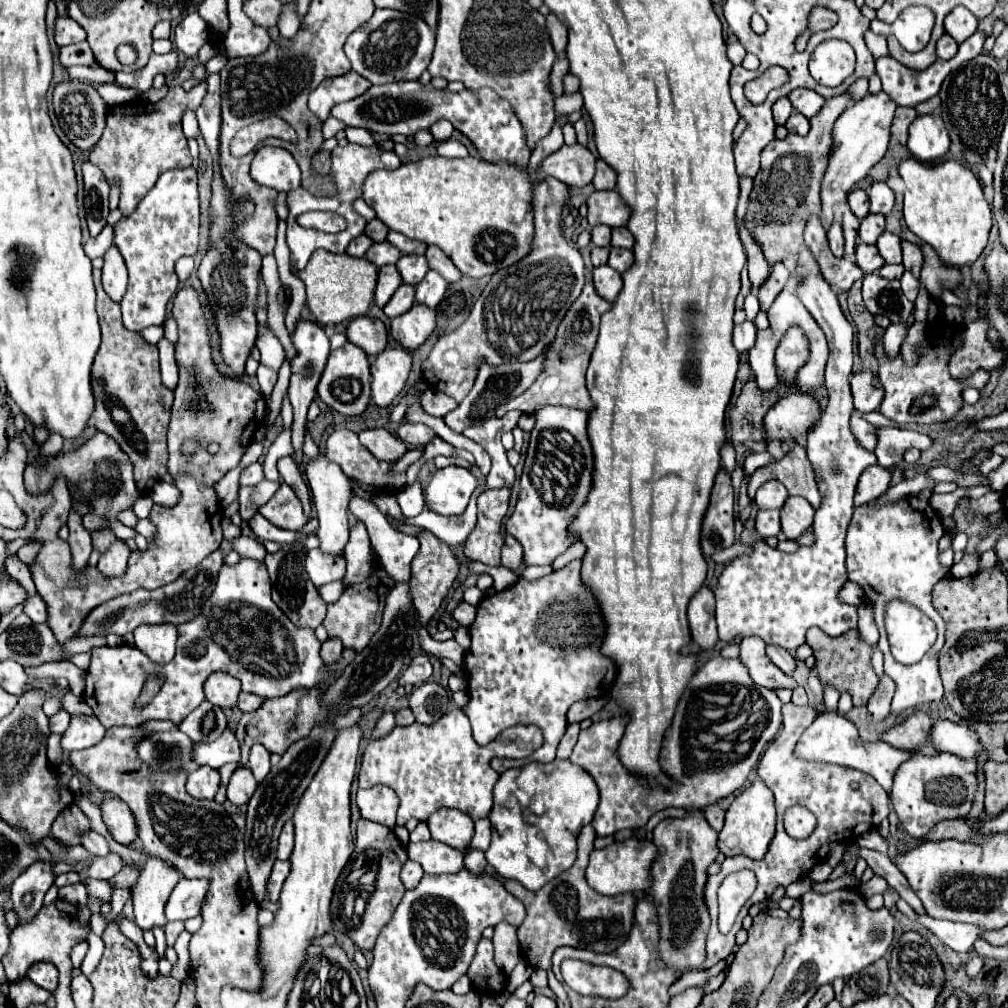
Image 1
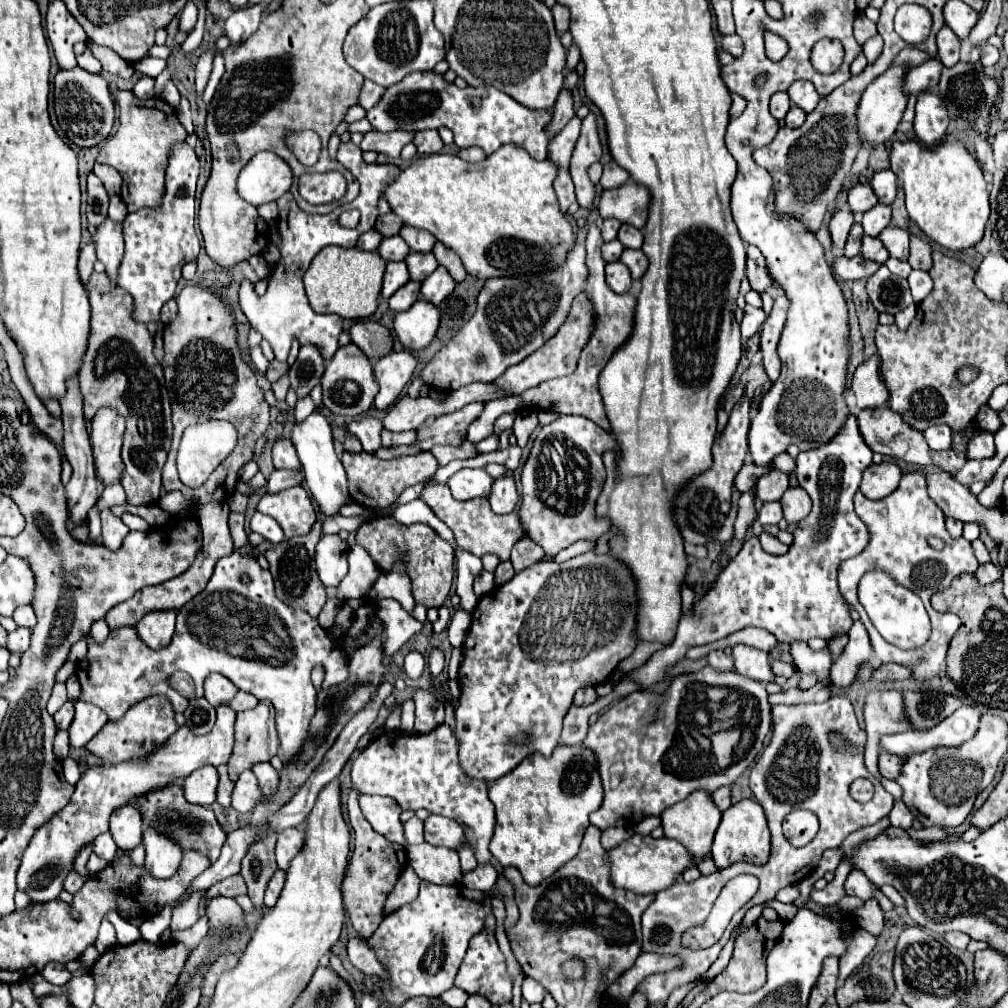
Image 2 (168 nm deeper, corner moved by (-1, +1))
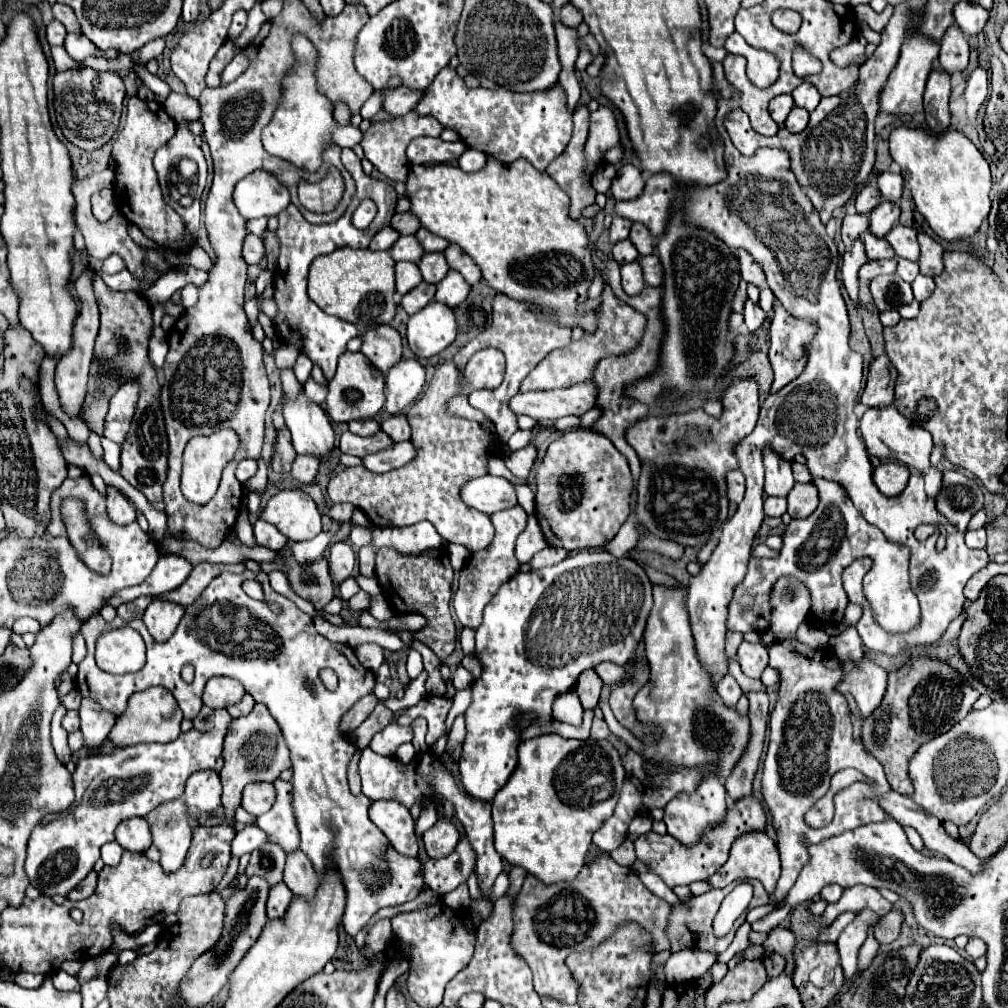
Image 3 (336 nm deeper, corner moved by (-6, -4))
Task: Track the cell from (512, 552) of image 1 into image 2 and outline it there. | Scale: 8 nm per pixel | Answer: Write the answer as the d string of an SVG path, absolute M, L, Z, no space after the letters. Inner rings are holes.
M522 538L522 540L518 540L514 544L512 558L510 560L514 564L514 570L520 572L520 570L524 570L524 568L528 568L528 566L544 560L544 558L546 558L546 554L544 554L544 548L542 546L538 546L530 538Z

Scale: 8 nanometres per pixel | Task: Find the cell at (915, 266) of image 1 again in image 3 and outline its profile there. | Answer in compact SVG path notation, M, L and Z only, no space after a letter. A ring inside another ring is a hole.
M919 232L917 235L919 245L921 245L921 255L919 255L918 265L921 267L923 275L935 277L943 271L943 247L933 241L929 235Z

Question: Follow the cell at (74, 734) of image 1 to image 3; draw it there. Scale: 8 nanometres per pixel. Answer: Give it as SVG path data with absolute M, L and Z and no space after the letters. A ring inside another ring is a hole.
M93 699L81 701L79 715L85 747L99 747L107 739L111 727L115 725L115 715L105 713L105 709L101 709Z

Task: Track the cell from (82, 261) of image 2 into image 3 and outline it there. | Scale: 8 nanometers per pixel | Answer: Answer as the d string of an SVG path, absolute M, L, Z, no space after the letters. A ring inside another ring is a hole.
M93 267L85 269L81 273L81 277L75 281L75 291L77 291L79 301L81 301L81 313L79 313L75 329L73 329L73 349L59 359L57 369L55 369L55 387L57 387L57 393L59 393L61 409L73 419L81 417L83 401L85 401L85 395L87 395L87 383L89 383L89 371L91 371L91 359L93 359L93 345L95 345L95 337L97 337L97 331L99 331L99 311L97 311L97 301L95 301L95 293L93 293L91 273L95 273Z

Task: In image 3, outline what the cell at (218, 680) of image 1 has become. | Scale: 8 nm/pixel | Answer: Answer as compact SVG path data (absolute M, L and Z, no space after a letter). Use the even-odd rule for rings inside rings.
M211 677L203 691L203 703L211 709L223 709L241 701L243 695L245 695L245 689L235 679Z

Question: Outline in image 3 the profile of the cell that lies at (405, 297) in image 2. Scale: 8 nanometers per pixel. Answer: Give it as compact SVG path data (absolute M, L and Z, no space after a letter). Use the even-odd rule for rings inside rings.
M419 283L415 289L411 289L407 295L401 297L401 307L407 311L407 315L413 315L421 311L429 301L433 301L435 295L435 285L429 283Z

